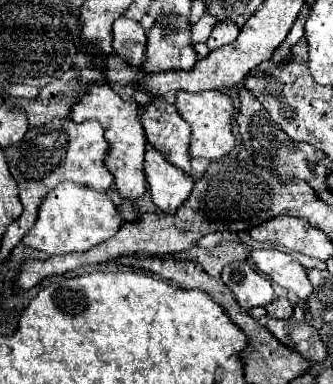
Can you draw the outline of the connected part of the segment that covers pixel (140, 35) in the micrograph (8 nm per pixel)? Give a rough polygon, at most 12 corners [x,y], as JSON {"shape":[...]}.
{"shape":[[114,21],[114,53],[130,65],[146,61],[146,31],[138,21]]}

